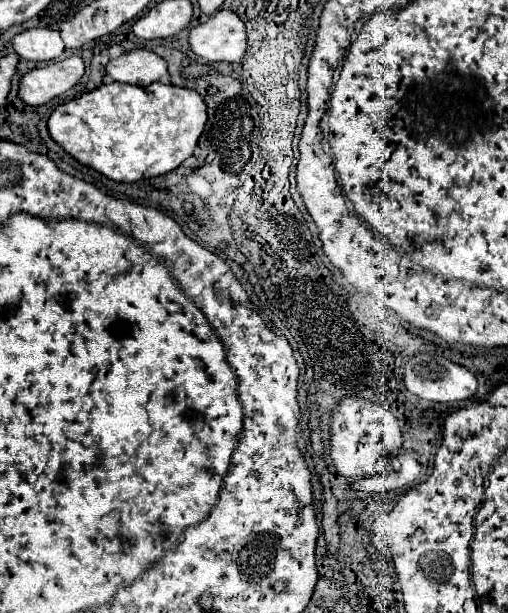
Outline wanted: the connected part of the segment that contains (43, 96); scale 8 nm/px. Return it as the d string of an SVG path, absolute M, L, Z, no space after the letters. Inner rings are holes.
M71 56L43 68L33 68L19 80L19 98L29 106L41 106L75 86L83 72L85 66L81 56Z

